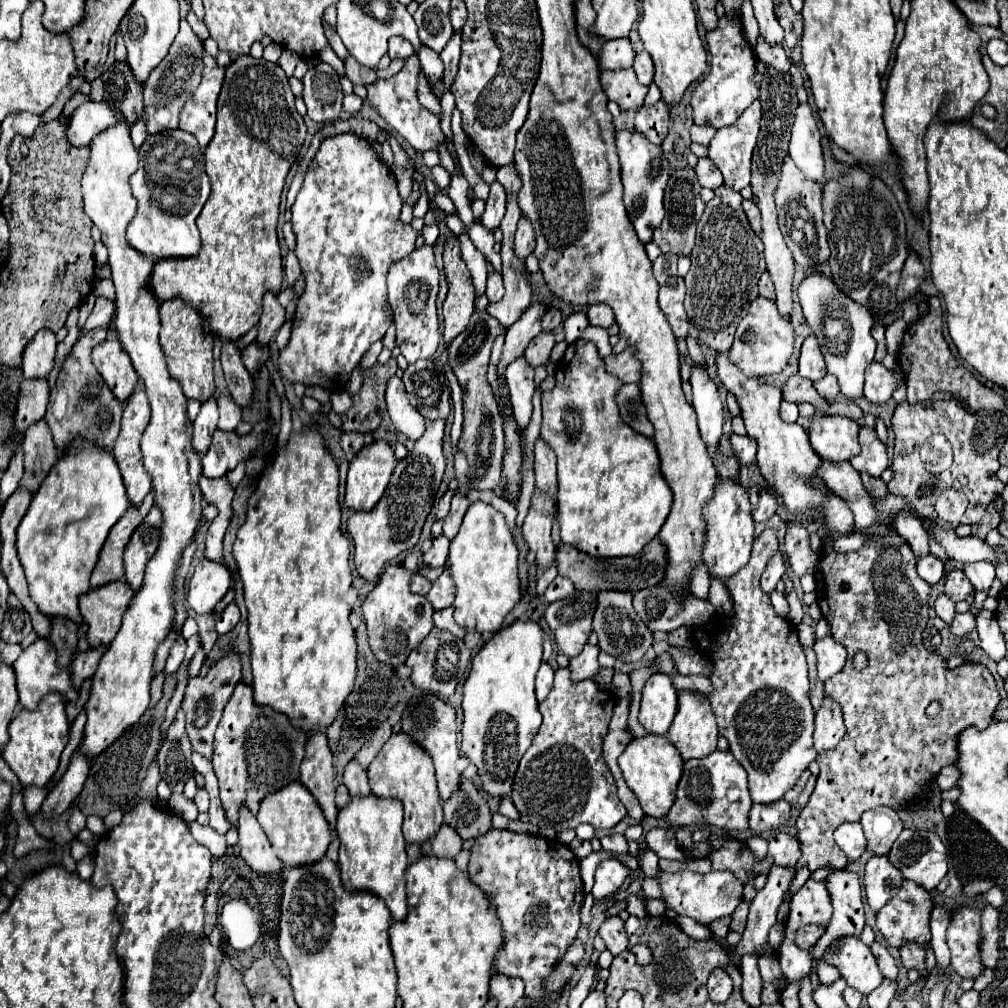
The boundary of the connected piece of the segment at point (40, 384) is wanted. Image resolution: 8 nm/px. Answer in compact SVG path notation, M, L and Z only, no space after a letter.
M48 379L22 381L18 409L16 409L16 431L26 431L28 425L42 419L50 401L50 385Z

